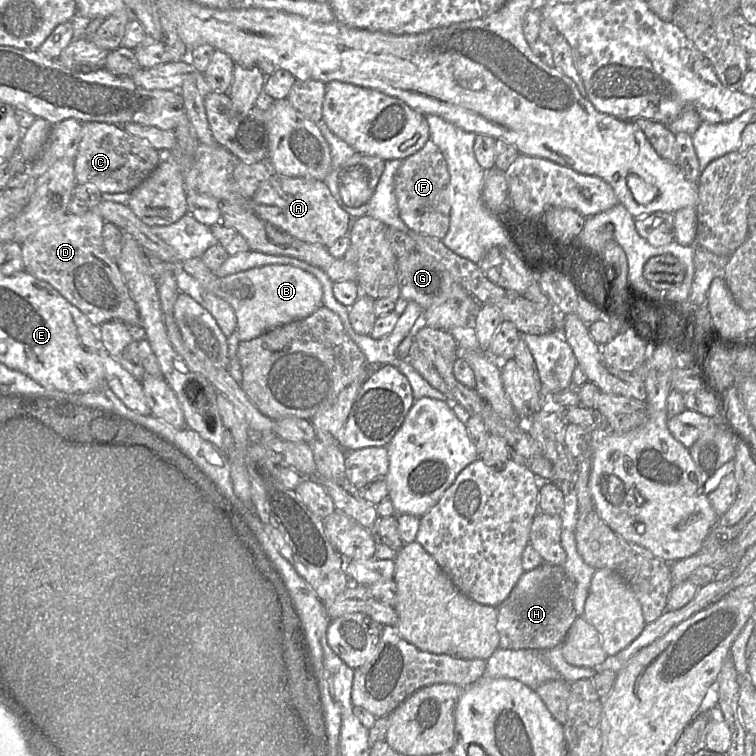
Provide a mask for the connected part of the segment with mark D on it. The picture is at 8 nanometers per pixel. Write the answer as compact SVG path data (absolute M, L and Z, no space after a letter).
M77 183L73 196L91 202L92 208L83 214L67 212L30 235L20 244L22 269L51 284L85 314L94 326L110 320L119 320L129 326L141 326L137 304L117 261L108 255L103 244L105 220L95 211L96 205L102 200L100 190L92 183Z

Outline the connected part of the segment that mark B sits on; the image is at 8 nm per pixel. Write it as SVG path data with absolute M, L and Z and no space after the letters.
M201 257L190 258L183 262L186 272L196 278L210 292L228 302L233 308L237 320L237 333L242 341L250 341L275 328L293 321L304 319L323 306L323 287L311 273L292 265L265 265L245 270L234 275L220 278L203 262Z

